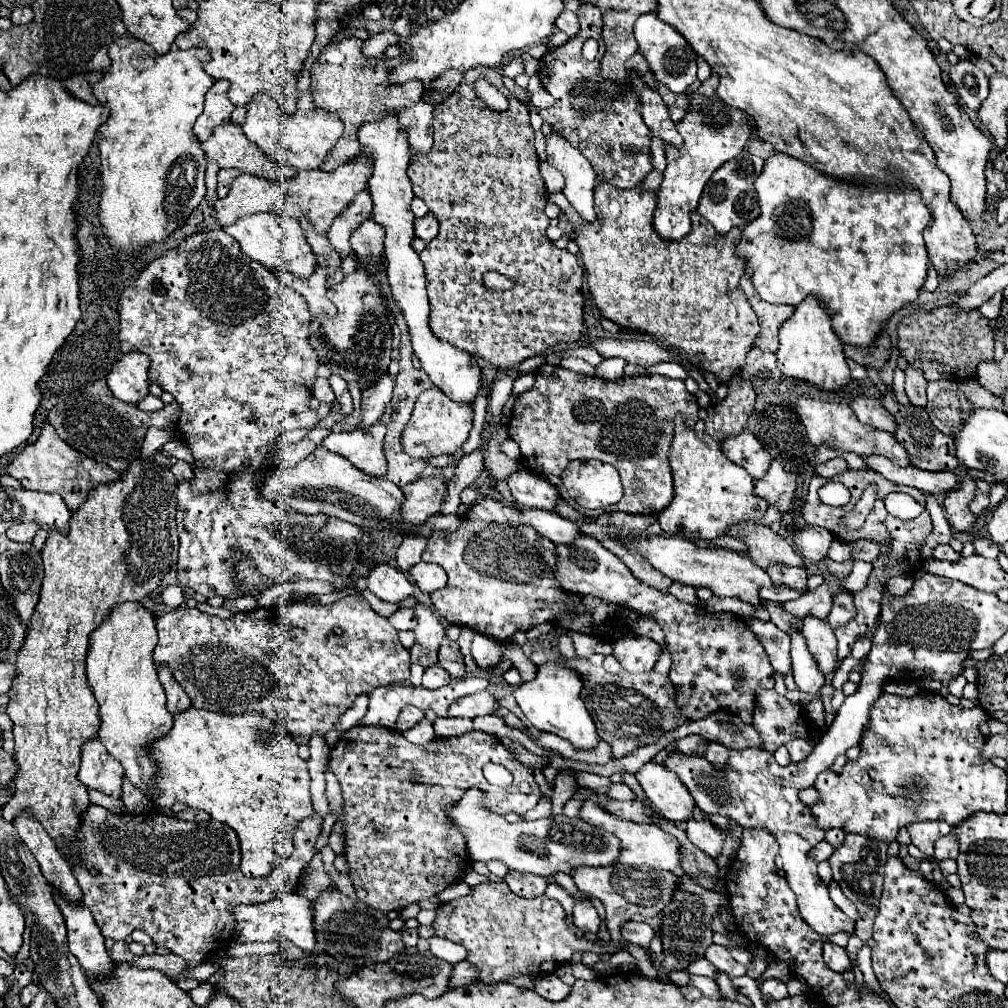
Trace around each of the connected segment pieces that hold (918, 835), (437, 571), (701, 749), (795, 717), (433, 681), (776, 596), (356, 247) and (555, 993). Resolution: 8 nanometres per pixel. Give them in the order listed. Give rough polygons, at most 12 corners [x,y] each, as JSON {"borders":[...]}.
{"borders":[[[914,822],[906,828],[912,844],[926,856],[934,854],[934,842],[952,830],[950,824]],[[424,560],[410,568],[426,594],[446,586],[446,572]],[[690,734],[676,742],[684,754],[704,754],[706,740]],[[768,688],[756,692],[754,726],[776,752],[810,738],[802,706]],[[430,666],[424,672],[422,686],[436,688],[452,678],[442,666]],[[786,584],[760,588],[762,600],[790,602],[806,592],[788,588]],[[366,218],[350,236],[360,266],[384,254],[384,230]],[[556,974],[540,976],[534,984],[542,998],[568,998],[570,986]]]}

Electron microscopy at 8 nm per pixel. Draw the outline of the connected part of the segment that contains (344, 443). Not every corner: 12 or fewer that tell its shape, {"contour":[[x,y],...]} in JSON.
{"contour":[[386,424],[332,432],[322,444],[370,476],[384,476]]}

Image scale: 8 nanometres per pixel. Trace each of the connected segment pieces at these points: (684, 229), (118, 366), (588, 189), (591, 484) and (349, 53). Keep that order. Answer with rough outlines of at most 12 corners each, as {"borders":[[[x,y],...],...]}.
{"borders":[[[712,74],[676,124],[654,230],[690,232],[690,212],[724,162],[752,136],[752,118],[716,96]],[[122,354],[108,370],[118,400],[136,404],[148,394],[148,358]],[[556,130],[546,136],[548,162],[566,178],[562,192],[594,222],[598,178],[590,162]],[[568,464],[564,486],[582,508],[608,508],[622,498],[614,466]],[[354,36],[310,68],[314,104],[346,126],[324,170],[360,152],[358,130],[414,106],[422,82],[392,84],[386,56]]]}

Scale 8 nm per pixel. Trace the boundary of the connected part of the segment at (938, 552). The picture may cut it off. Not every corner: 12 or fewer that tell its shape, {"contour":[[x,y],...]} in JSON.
{"contour":[[936,546],[934,558],[956,562],[962,558],[952,546]]}

